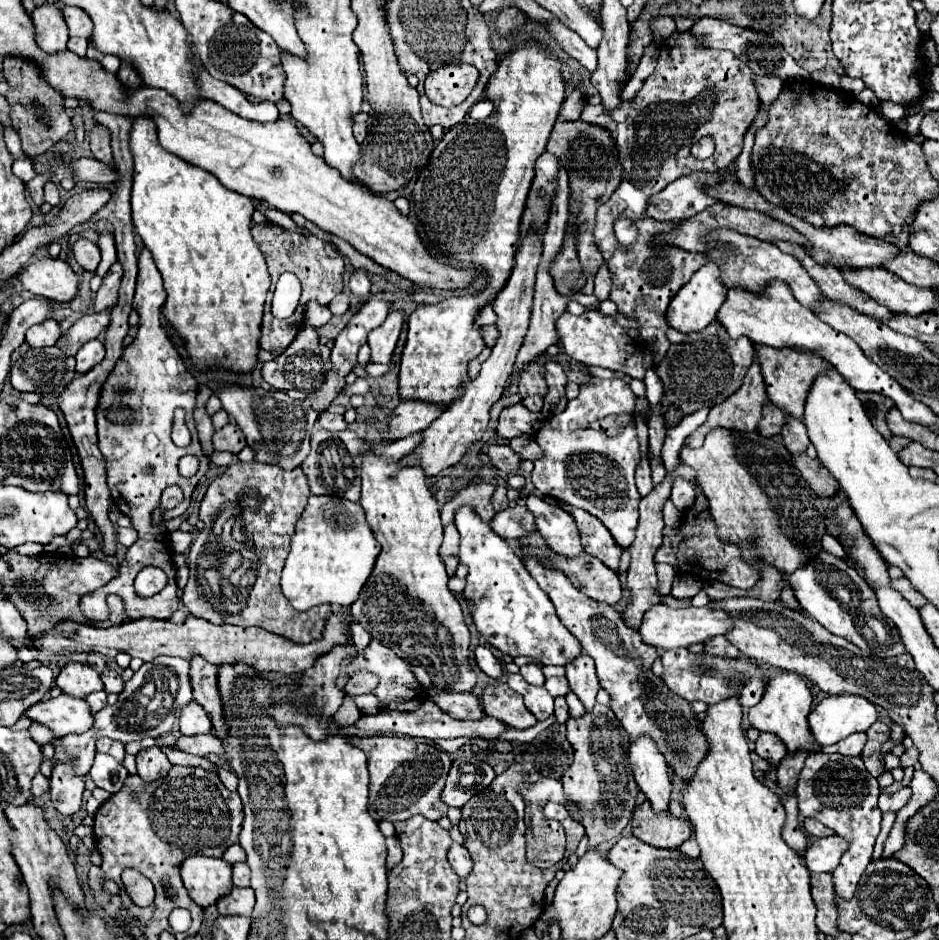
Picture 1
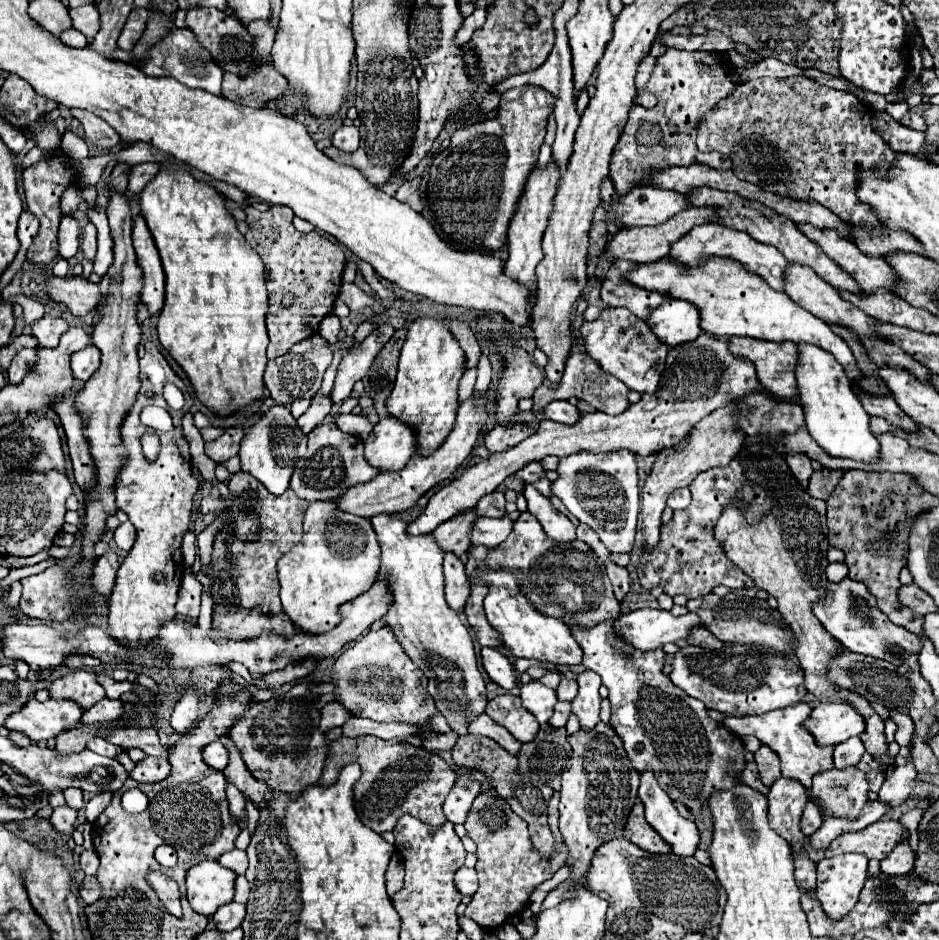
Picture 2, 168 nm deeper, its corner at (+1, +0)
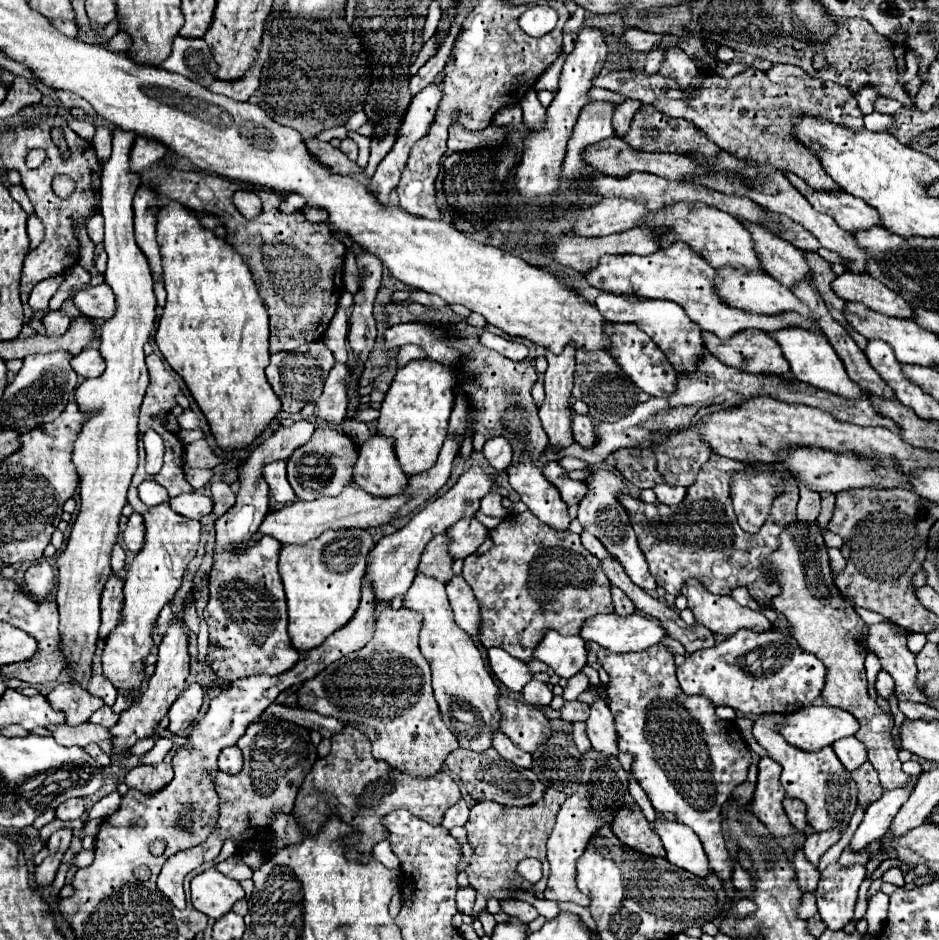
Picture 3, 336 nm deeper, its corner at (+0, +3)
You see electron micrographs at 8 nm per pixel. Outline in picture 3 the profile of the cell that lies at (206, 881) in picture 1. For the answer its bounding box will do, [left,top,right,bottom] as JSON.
[192,868,244,920]

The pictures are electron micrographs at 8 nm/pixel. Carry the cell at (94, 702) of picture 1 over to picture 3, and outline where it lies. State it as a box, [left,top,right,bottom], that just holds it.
[90,706,120,728]

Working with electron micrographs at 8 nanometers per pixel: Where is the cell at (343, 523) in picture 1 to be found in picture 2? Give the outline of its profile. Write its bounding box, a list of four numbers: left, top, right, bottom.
[277,501,381,633]

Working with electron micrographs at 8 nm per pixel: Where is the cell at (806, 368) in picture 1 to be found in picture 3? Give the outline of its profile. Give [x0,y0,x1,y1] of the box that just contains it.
[702,330,790,376]

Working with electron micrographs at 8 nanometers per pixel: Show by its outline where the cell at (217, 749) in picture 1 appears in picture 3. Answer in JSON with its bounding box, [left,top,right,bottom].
[218,746,242,774]

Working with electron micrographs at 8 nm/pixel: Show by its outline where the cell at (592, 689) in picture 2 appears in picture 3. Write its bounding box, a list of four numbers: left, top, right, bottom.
[586,700,618,756]

